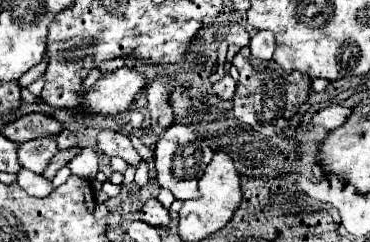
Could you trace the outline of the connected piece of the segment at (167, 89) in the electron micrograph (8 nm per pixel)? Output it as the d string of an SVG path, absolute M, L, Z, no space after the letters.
M161 77L155 79L147 87L147 99L149 99L149 115L151 115L151 131L155 135L161 135L165 127L173 125L173 111L169 107L169 93L171 93L171 79Z

